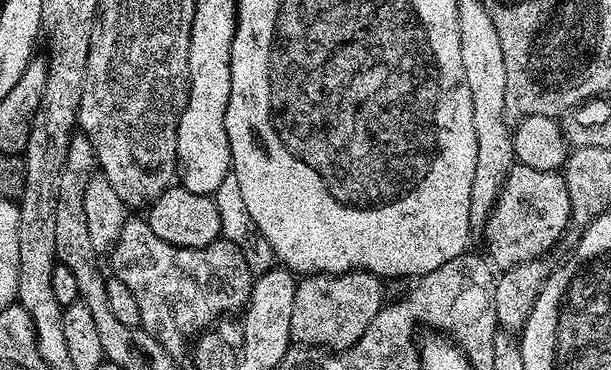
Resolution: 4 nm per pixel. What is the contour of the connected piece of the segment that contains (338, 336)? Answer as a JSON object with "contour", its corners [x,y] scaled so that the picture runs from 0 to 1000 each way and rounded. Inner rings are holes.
{"contour":[[[583,730],[555,741],[502,741],[484,770],[475,846],[475,905],[488,932],[555,949],[570,943],[599,895],[628,824],[628,770],[609,738]]]}

